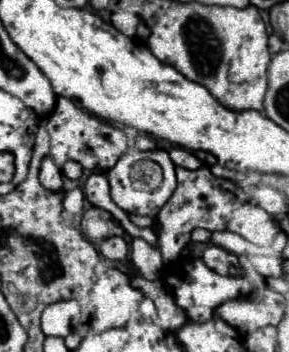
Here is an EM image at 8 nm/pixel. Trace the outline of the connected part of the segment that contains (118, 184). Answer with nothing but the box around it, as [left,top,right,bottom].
[107,148,177,216]

